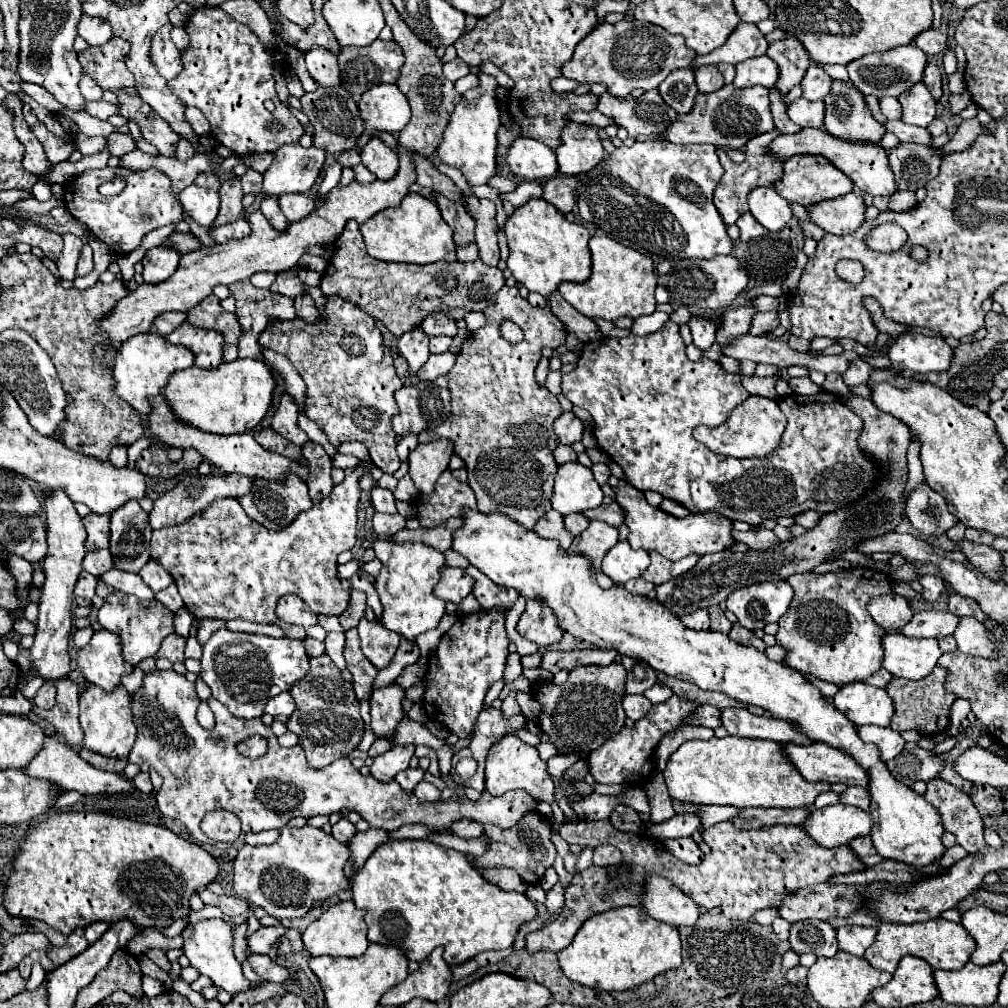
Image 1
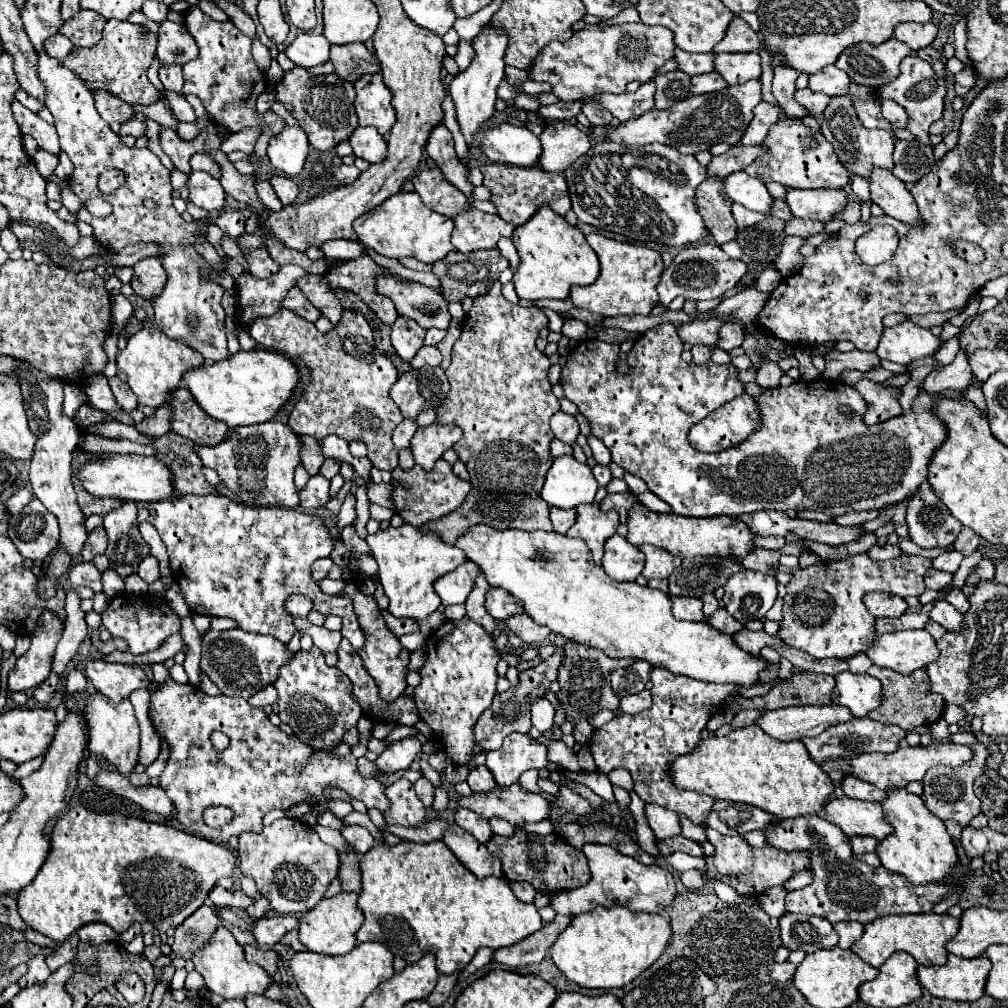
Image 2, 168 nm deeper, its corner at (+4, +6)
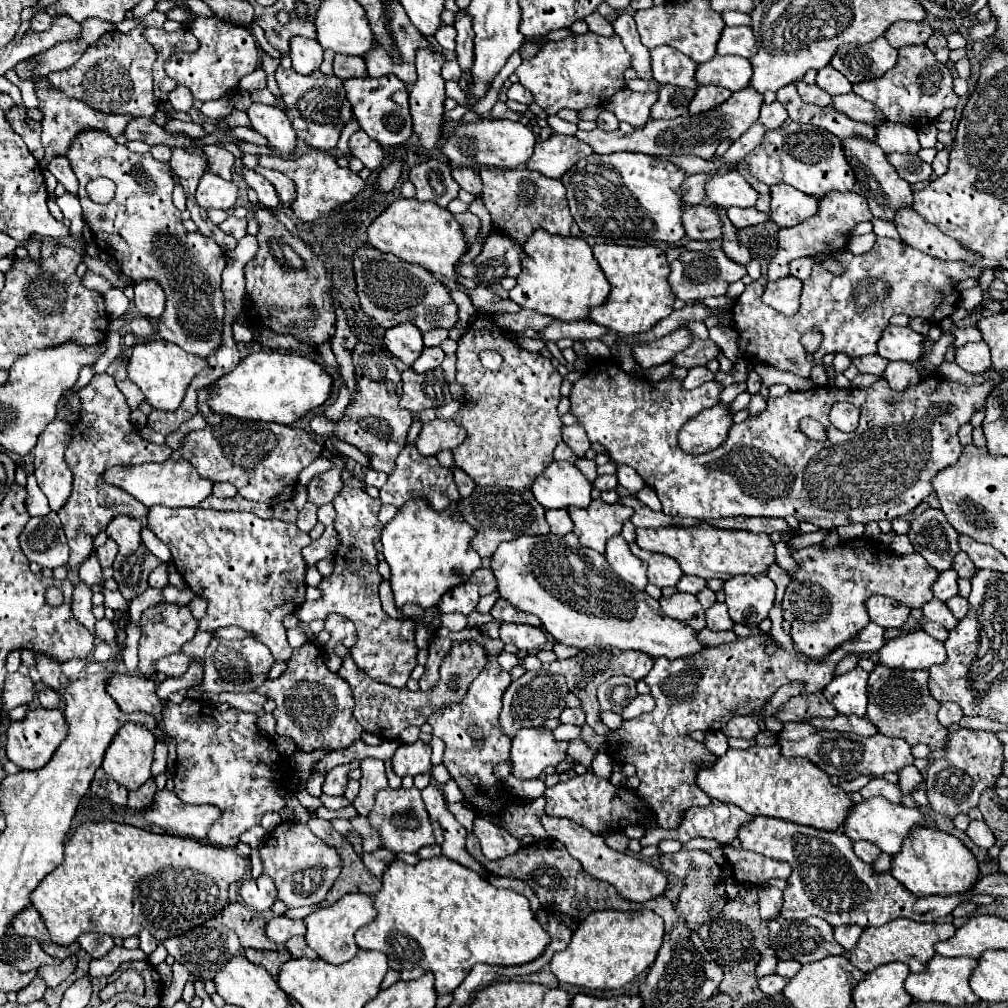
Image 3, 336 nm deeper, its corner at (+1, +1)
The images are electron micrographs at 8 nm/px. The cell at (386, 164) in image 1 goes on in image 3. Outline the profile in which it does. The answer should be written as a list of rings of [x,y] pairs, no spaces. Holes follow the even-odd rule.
[[[358,130],[350,136],[348,140],[348,148],[352,152],[352,156],[356,156],[358,160],[362,160],[362,164],[368,168],[368,170],[376,170],[382,160],[384,160],[384,152],[382,152],[382,146],[378,142],[374,142],[366,132]]]

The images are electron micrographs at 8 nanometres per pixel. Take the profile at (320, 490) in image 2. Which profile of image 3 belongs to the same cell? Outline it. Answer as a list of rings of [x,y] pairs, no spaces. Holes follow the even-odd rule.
[[[310,504],[304,506],[304,510],[298,514],[298,522],[296,522],[300,532],[310,532],[316,526],[316,512],[318,510],[314,510],[314,506],[310,506]]]

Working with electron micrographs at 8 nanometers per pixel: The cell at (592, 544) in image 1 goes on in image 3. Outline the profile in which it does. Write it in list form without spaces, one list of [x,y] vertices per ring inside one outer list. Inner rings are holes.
[[[598,498],[592,500],[584,510],[570,506],[568,514],[574,522],[574,534],[578,536],[582,546],[604,554],[606,540],[622,530],[622,524],[634,514],[634,510],[618,502],[606,504]]]

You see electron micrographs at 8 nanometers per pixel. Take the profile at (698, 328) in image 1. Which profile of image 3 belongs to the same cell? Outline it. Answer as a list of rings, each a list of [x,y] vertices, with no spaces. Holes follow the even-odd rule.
[[[696,366],[694,370],[688,372],[688,376],[682,382],[682,390],[694,390],[698,386],[702,386],[704,382],[714,380],[714,374],[706,368],[706,366]]]

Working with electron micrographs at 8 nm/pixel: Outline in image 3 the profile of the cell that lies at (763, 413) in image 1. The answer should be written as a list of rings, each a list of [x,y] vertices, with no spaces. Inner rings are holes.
[[[712,406],[690,418],[678,432],[678,446],[686,454],[704,454],[718,448],[728,434],[732,416],[728,406]]]

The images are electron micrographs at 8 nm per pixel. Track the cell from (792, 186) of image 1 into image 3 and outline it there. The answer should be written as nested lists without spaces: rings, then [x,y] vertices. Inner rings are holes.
[[[790,118],[780,128],[766,130],[762,144],[756,146],[744,160],[748,162],[750,172],[758,182],[764,182],[768,186],[784,182],[814,198],[822,198],[832,190],[850,192],[856,182],[854,172],[846,162],[840,138],[818,126],[792,122]],[[802,160],[818,160],[818,162],[808,164]]]

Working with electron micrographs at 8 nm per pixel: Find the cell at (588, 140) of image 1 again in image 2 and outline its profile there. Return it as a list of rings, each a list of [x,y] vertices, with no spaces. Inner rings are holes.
[[[571,121],[549,123],[539,139],[543,145],[543,157],[539,159],[539,165],[551,173],[563,173],[571,163],[591,149],[587,135]]]

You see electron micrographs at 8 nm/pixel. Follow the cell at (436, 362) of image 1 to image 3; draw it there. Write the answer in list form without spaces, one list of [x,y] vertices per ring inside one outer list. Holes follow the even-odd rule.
[[[430,346],[430,348],[424,348],[424,350],[422,350],[420,358],[412,364],[412,368],[414,368],[418,374],[422,374],[422,372],[428,372],[428,370],[438,368],[438,366],[442,364],[442,360],[444,360],[442,348],[440,348],[440,346]]]

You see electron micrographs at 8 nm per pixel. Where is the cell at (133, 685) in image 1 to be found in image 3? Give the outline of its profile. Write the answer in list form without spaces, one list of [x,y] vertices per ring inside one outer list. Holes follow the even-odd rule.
[[[162,742],[156,744],[156,750],[154,750],[154,764],[152,764],[152,776],[158,776],[166,770],[166,756],[168,756],[168,750]]]

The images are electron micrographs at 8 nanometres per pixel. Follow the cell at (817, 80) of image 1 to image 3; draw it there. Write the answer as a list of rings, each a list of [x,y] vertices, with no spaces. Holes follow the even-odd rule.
[[[824,66],[818,70],[816,84],[822,86],[830,96],[848,94],[852,90],[852,84],[848,82],[848,78],[844,74],[840,74],[838,70],[834,70],[832,66]]]

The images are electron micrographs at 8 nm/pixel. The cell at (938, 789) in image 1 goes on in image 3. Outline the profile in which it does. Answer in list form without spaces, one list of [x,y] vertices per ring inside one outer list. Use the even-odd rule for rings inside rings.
[[[960,728],[948,736],[946,752],[942,758],[934,760],[926,768],[926,794],[932,810],[954,818],[960,812],[968,812],[978,806],[978,798],[984,788],[994,788],[998,776],[1002,774],[1002,742],[996,732]]]

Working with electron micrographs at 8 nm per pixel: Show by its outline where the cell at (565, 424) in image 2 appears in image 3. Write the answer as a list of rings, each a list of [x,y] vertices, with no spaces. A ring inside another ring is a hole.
[[[572,424],[572,426],[564,426],[562,428],[562,440],[572,448],[572,452],[582,458],[586,454],[586,450],[590,448],[588,436],[584,432],[584,428],[580,424]]]

